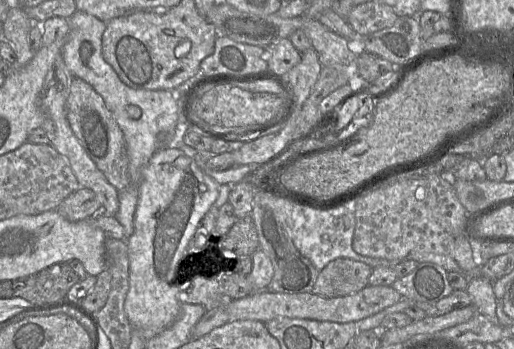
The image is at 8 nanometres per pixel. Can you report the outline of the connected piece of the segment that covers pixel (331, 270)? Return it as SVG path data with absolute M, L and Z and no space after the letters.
M336 258L320 270L312 292L339 297L360 291L368 285L372 267L350 258Z

